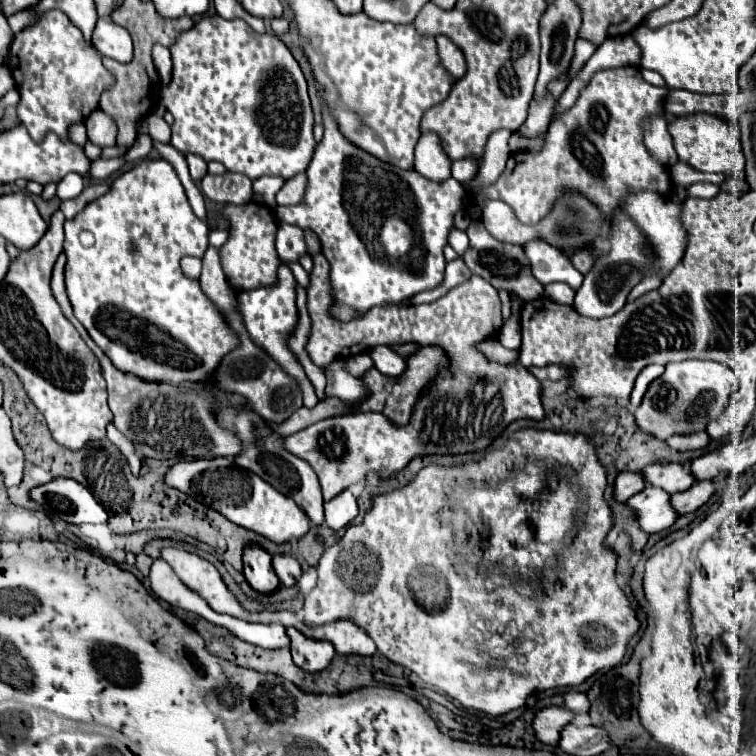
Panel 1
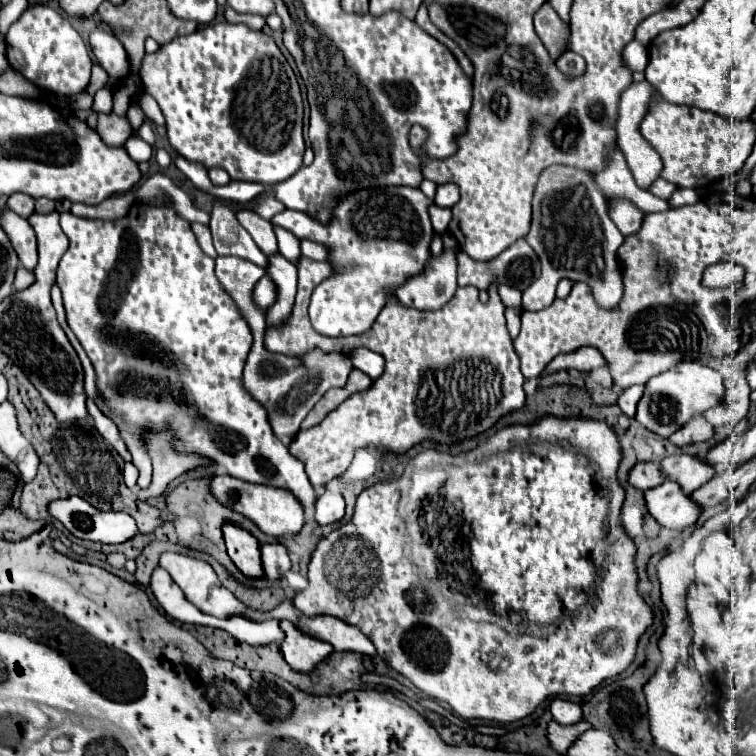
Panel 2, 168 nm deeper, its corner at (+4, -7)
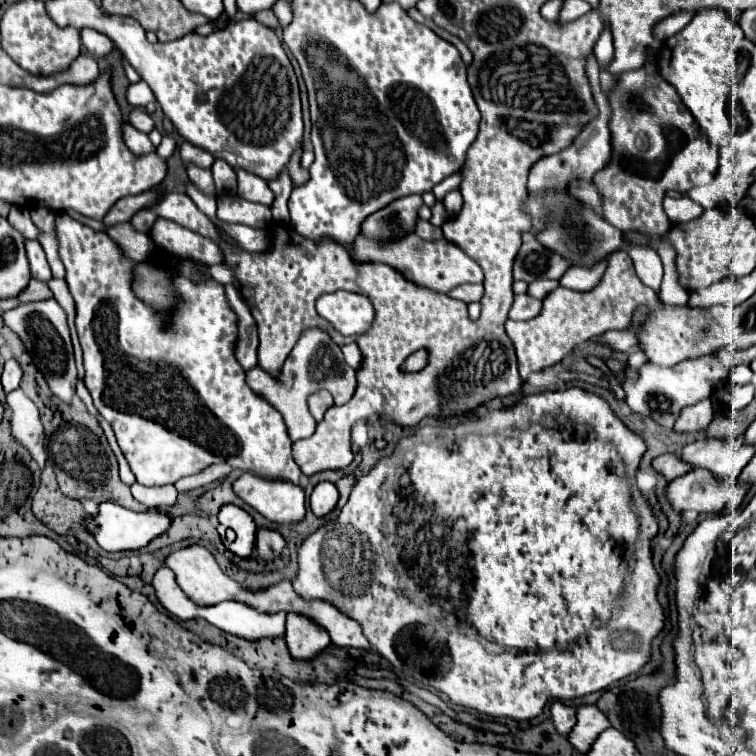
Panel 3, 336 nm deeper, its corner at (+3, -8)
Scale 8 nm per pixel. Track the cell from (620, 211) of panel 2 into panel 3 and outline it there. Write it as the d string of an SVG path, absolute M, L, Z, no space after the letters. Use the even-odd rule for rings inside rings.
M646 63L638 71L620 75L608 101L612 107L610 129L616 141L612 145L616 157L612 157L606 169L594 175L594 185L602 195L604 217L624 233L666 233L668 217L664 217L662 209L664 191L674 189L686 193L696 187L700 183L704 157L708 153L718 153L718 149L704 139L696 119L678 99L674 87L658 75L656 63Z

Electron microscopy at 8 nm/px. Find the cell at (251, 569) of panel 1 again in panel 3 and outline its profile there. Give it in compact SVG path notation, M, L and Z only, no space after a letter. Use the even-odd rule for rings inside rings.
M226 505L218 513L218 521L220 521L218 533L226 549L238 557L248 559L256 543L256 525L252 517L236 505Z

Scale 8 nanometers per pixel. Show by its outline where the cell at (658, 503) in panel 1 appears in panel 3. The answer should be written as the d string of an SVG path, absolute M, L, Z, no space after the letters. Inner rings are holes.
M692 469L666 485L666 499L676 513L720 513L728 503L740 503L748 485L720 485L704 469Z

